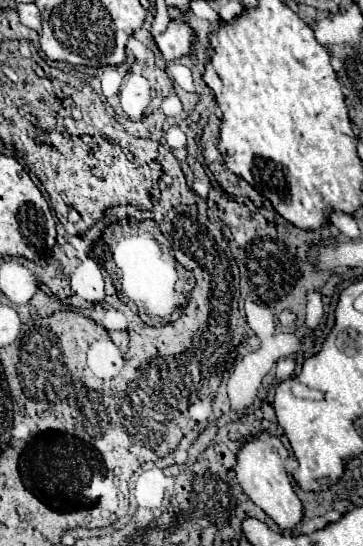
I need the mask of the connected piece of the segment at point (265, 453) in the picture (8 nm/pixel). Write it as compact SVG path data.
M260 434L260 438L250 440L238 454L236 476L246 496L260 506L282 530L292 530L302 520L302 502L292 488L292 480L286 472L286 460L290 458L288 450L276 436Z

